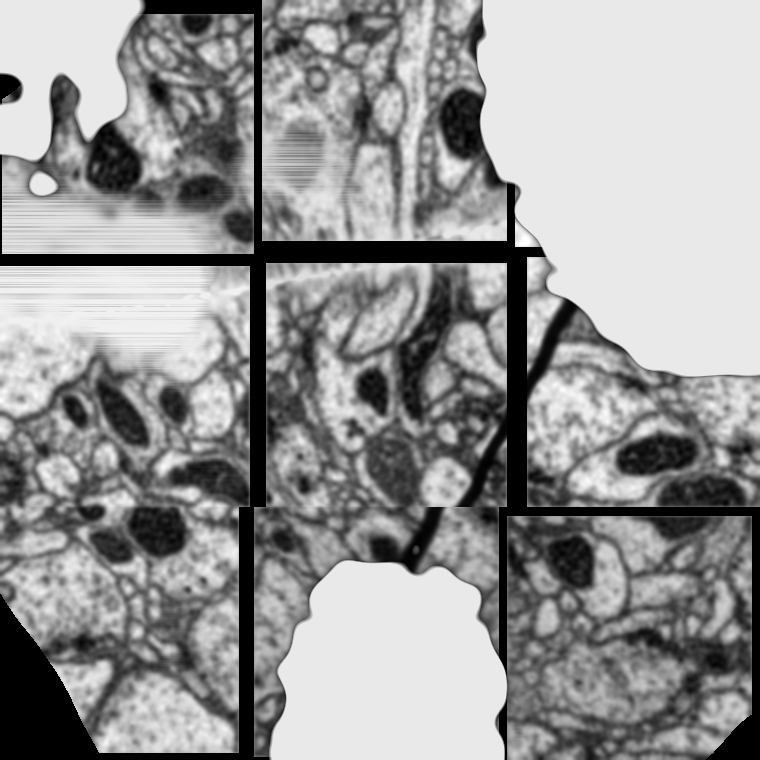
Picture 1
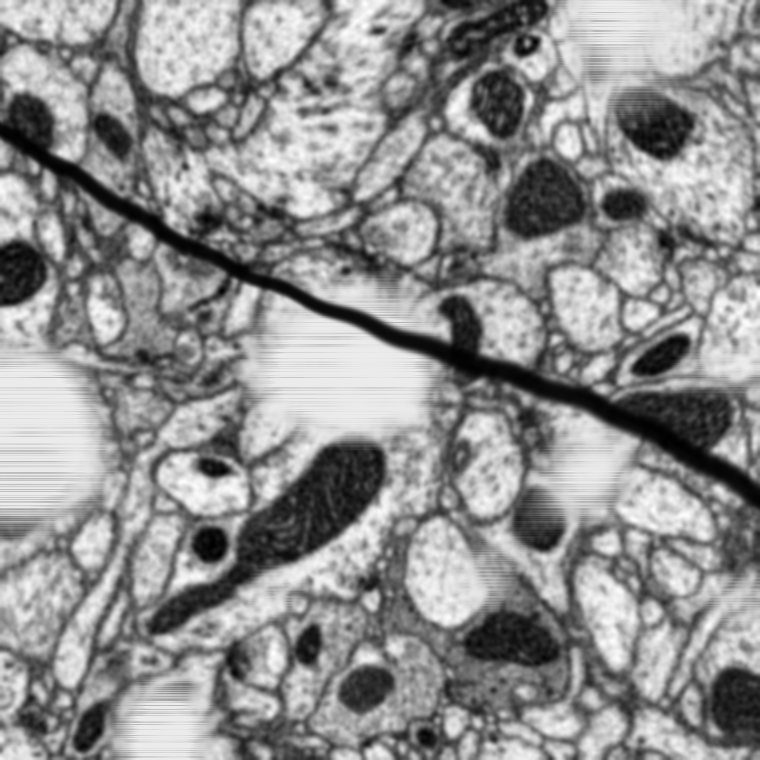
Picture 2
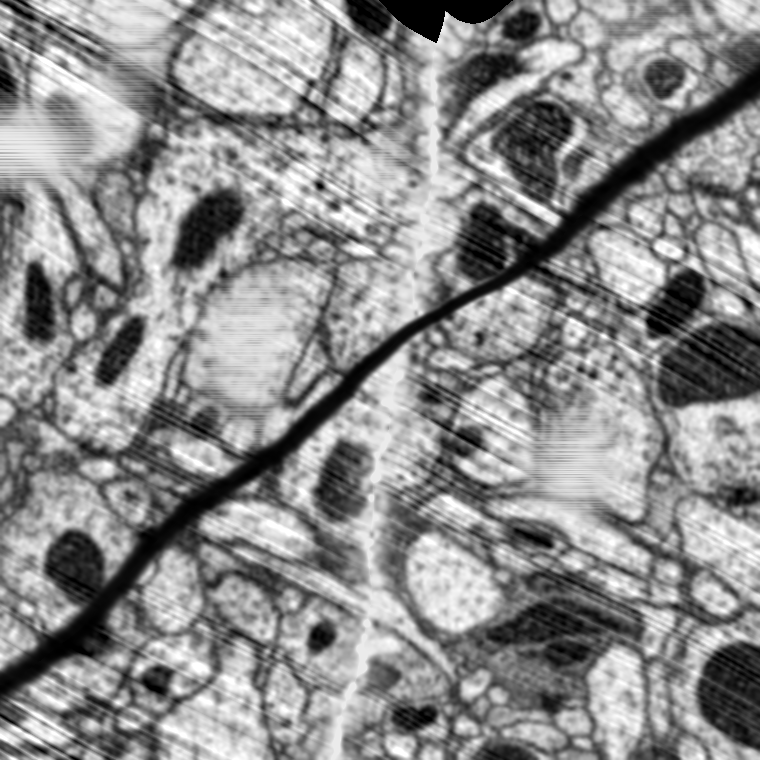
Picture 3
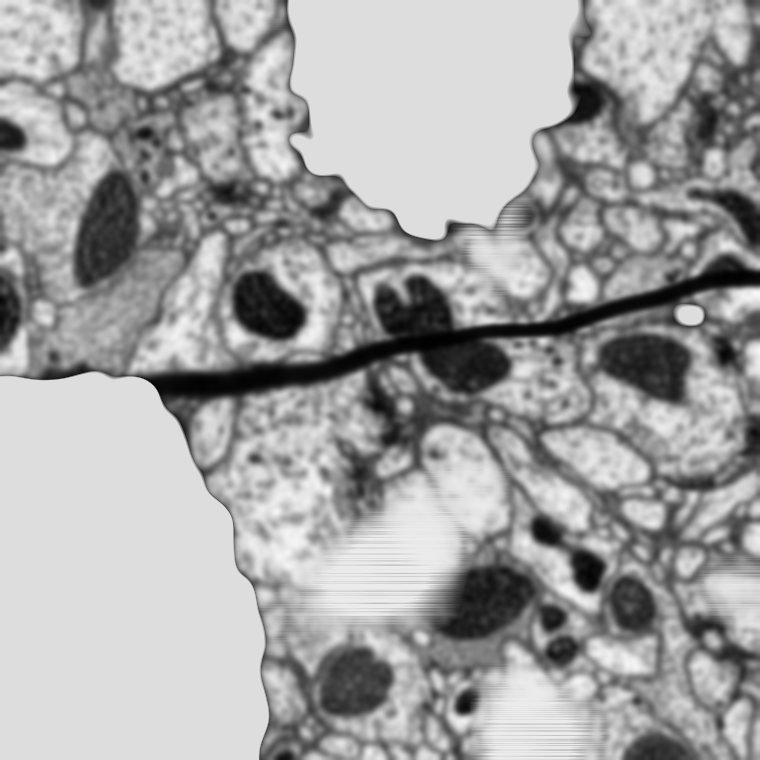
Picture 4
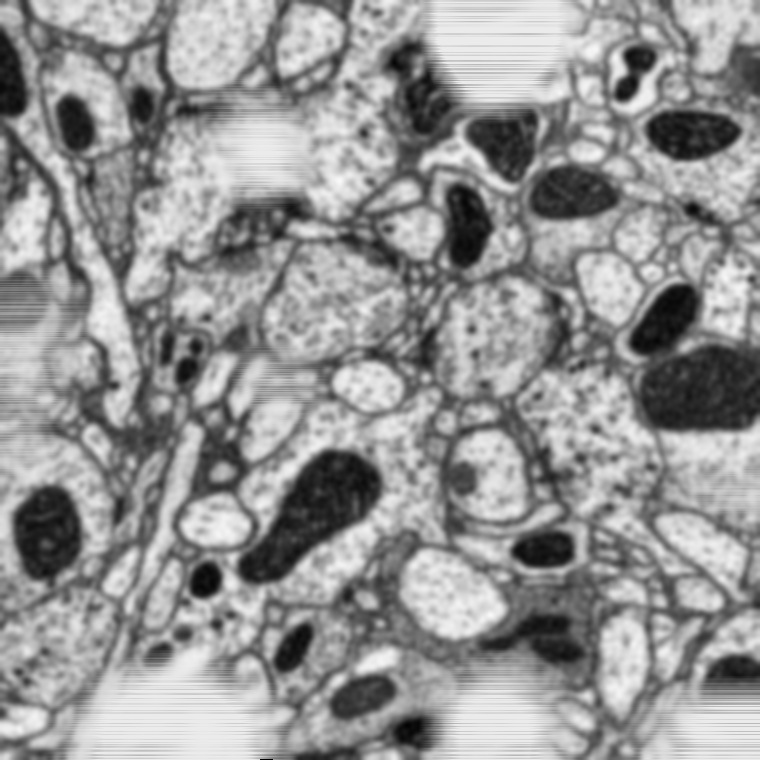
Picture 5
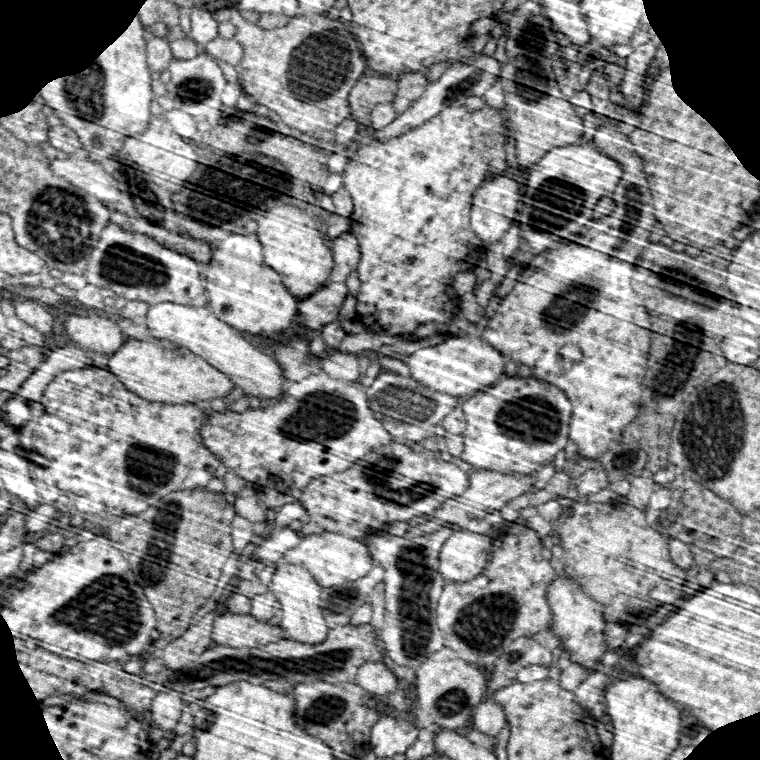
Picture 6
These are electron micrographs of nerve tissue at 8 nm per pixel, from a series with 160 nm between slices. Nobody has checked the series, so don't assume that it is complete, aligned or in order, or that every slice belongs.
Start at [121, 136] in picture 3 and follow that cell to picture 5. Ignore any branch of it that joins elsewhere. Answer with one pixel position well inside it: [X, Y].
[87, 109]

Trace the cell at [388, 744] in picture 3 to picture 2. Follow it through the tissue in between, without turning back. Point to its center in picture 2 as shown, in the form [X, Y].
[379, 759]

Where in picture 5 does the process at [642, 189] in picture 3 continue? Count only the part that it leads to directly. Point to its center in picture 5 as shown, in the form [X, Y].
[568, 209]

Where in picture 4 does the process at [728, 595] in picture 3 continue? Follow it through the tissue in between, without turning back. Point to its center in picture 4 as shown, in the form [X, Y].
[650, 514]

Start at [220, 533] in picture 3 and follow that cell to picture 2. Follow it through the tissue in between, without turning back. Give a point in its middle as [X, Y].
[204, 482]

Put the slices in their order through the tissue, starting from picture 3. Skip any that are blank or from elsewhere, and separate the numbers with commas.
3, 5, 2, 4, 6, 1

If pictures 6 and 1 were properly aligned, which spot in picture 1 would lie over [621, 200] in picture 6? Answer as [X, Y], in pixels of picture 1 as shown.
[573, 595]

